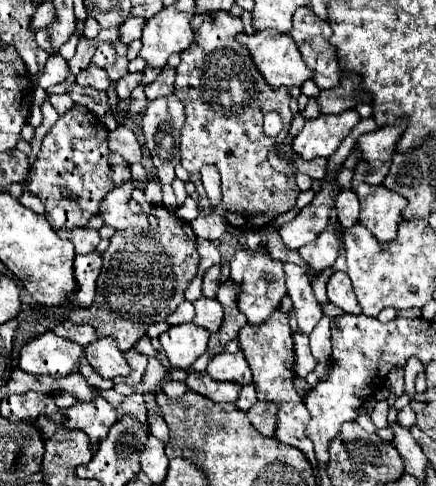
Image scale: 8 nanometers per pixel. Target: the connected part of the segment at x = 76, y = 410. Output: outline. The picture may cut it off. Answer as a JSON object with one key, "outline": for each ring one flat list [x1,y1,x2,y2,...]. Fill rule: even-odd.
{"outline":[[92,387,94,397,88,403,74,403,72,407,64,409,64,425,68,429,82,429,90,443,92,443,92,451,96,451,96,445,108,435,110,427,116,423,118,415,116,409,106,401,100,399,100,389]]}

